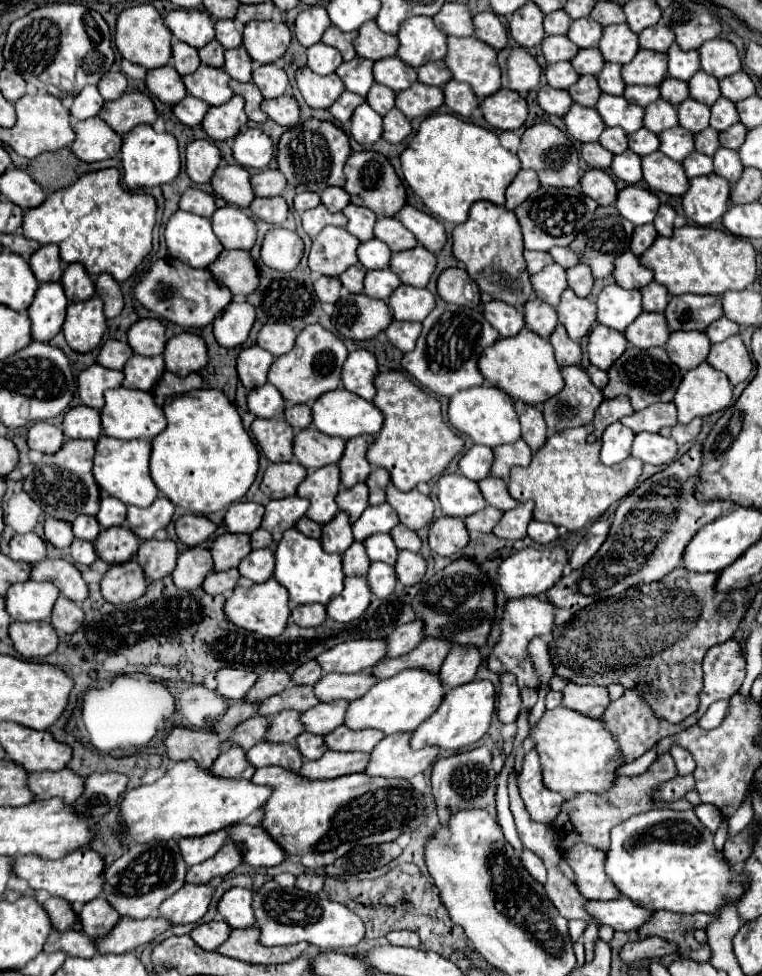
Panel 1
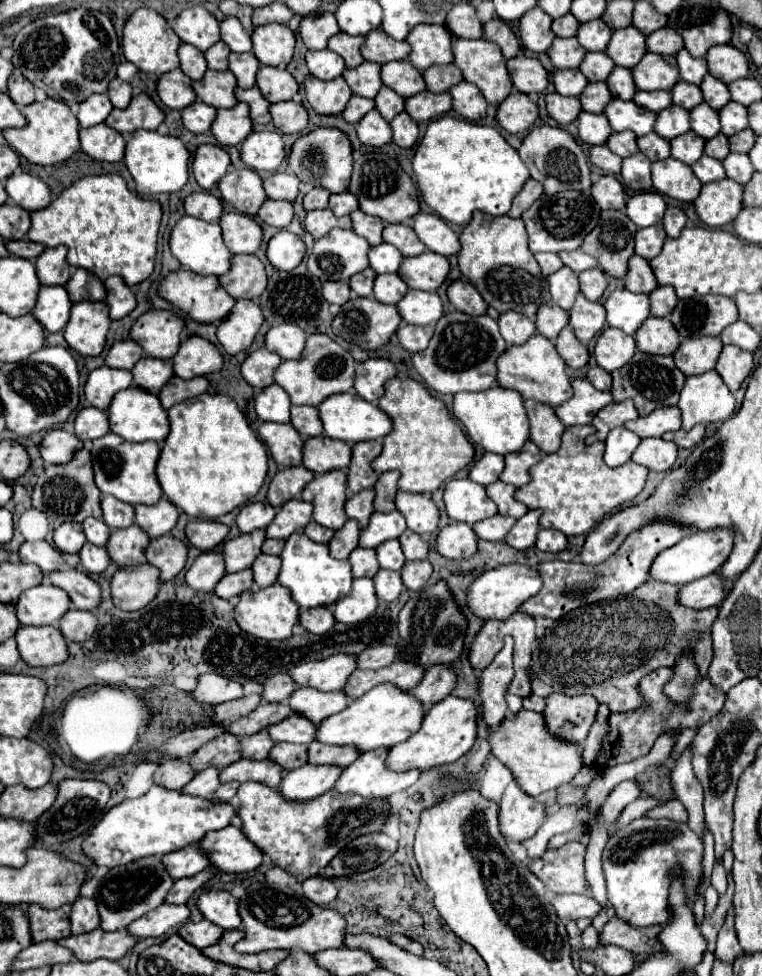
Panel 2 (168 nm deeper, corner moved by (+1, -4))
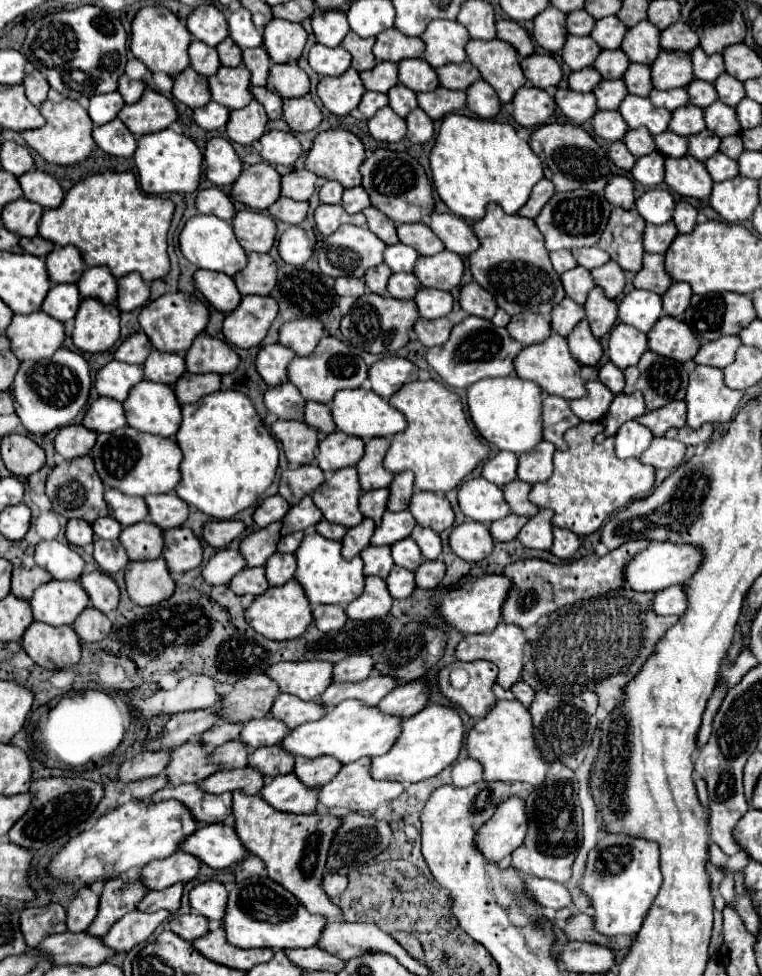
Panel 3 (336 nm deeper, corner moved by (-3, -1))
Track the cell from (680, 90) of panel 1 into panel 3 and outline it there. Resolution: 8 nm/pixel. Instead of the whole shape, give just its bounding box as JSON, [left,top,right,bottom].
[686,80,718,108]

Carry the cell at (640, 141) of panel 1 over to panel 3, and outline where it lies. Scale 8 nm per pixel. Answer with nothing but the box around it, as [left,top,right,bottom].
[654,130,688,158]

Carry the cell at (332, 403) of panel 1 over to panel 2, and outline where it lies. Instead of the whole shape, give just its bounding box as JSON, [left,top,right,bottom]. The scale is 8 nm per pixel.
[318,393,392,445]

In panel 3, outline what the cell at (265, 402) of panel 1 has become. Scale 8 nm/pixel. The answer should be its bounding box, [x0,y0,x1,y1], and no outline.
[264,382,304,420]

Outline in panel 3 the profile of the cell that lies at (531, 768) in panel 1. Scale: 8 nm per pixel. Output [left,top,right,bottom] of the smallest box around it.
[476,796,528,862]

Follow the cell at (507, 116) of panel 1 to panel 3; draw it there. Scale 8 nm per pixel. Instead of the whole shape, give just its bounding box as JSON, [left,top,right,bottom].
[512,86,556,126]

